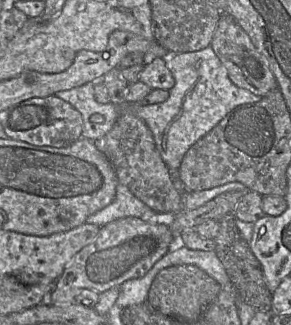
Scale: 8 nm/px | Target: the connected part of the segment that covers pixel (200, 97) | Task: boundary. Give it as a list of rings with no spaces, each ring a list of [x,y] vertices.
[[[211,46],[180,54],[168,52],[162,58],[175,79],[169,98],[152,105],[132,104],[133,113],[149,127],[162,160],[173,174],[176,189],[186,194],[179,179],[179,167],[187,151],[235,108],[258,102],[262,97],[237,87]]]

